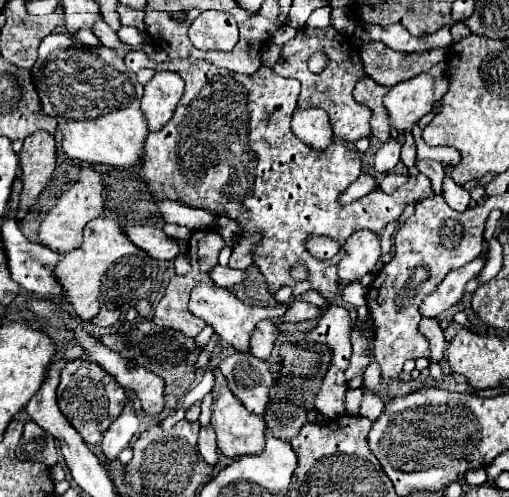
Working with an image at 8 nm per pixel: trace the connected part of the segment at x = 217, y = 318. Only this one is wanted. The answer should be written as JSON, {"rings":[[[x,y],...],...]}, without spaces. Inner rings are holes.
{"rings":[[[199,285],[191,291],[191,301],[189,301],[189,311],[197,317],[203,317],[227,343],[231,343],[237,351],[247,353],[249,351],[249,339],[251,331],[255,331],[255,325],[265,319],[265,317],[277,317],[286,312],[287,305],[267,309],[267,307],[255,307],[255,305],[245,305],[239,301],[233,293],[229,293],[223,287],[213,287],[213,285]]]}

